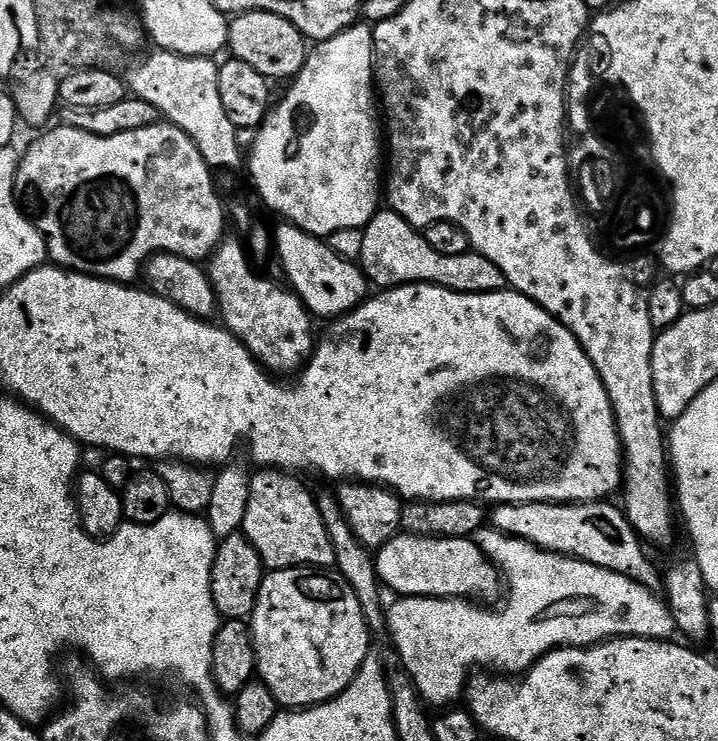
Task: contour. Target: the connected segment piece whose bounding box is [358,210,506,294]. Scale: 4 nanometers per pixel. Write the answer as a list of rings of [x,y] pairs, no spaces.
[[[391,210],[377,211],[370,223],[362,230],[362,254],[359,265],[377,289],[401,288],[404,284],[433,284],[451,292],[505,291],[506,281],[502,270],[490,262],[481,252],[470,250],[466,254],[438,254],[438,250],[426,242],[423,231],[414,229]]]

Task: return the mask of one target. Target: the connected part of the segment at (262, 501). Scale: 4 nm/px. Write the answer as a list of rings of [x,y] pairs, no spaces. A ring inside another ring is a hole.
[[[260,470],[251,477],[249,502],[246,505],[246,514],[242,531],[244,537],[254,546],[254,550],[258,550],[258,554],[262,558],[265,569],[275,570],[277,568],[323,568],[325,570],[331,569],[335,565],[336,559],[334,558],[334,546],[330,546],[330,534],[326,534],[326,522],[322,522],[322,514],[316,505],[316,496],[311,492],[306,485],[303,484],[299,475],[290,472],[281,472],[279,470]]]

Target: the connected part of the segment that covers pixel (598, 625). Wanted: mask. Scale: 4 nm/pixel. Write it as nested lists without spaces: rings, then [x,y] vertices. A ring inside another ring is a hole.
[[[491,526],[481,528],[474,539],[485,556],[496,565],[506,585],[508,605],[501,612],[491,612],[488,609],[491,607],[481,606],[468,598],[439,596],[405,596],[397,599],[397,604],[386,612],[386,632],[392,635],[392,644],[404,663],[401,664],[403,671],[416,683],[417,692],[429,705],[448,706],[459,701],[456,699],[459,696],[461,699],[470,673],[476,669],[523,674],[554,648],[588,648],[609,638],[668,640],[676,632],[676,623],[667,603],[653,589],[626,580],[622,574],[609,568],[599,568],[590,562],[547,552]]]

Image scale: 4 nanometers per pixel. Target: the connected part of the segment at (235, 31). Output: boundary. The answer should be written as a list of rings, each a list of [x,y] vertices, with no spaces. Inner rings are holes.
[[[241,12],[228,25],[228,47],[231,59],[254,66],[270,82],[291,81],[304,68],[310,51],[309,41],[286,18],[273,12]]]

